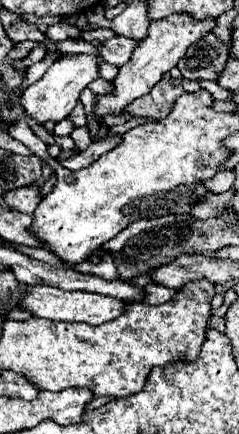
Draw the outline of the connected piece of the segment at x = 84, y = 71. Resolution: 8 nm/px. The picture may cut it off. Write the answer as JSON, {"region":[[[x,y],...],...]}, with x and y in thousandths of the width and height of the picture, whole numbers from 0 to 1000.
{"region":[[[297,124],[297,129],[264,129],[255,138],[230,138],[230,147],[197,161],[197,171],[96,212],[96,244],[163,281],[197,281],[197,276],[247,281],[247,276],[280,272],[305,258],[305,249],[322,244],[331,217],[389,184],[414,180],[423,143],[431,143],[431,134],[414,124],[381,124],[381,129],[372,124]]]}

